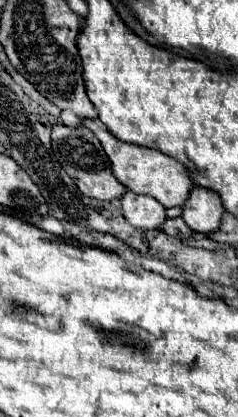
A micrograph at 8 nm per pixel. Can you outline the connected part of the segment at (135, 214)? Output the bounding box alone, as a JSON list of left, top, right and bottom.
[120,191,166,229]

